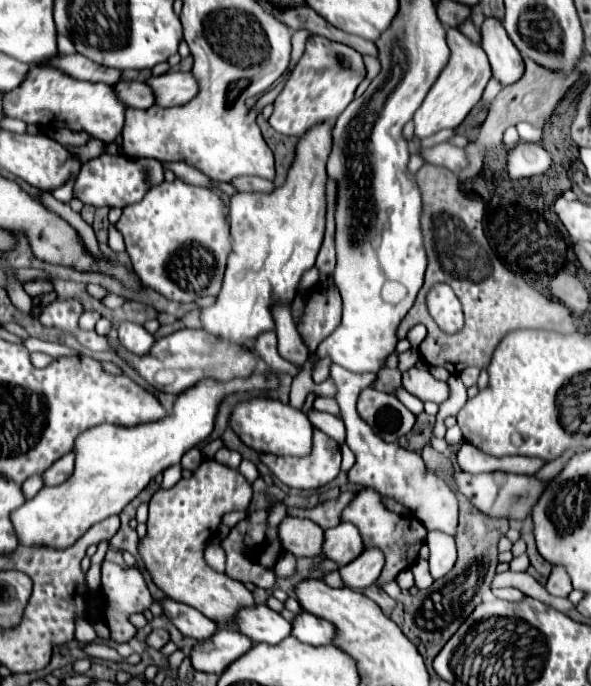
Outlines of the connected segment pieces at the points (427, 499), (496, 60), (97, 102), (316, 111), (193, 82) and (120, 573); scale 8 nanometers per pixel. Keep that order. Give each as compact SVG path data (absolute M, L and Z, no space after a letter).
M331 365L329 377L333 379L333 383L337 387L337 393L333 399L337 401L341 419L347 427L347 445L351 447L351 451L355 453L355 459L357 459L349 471L349 481L365 485L365 487L373 487L375 491L403 503L405 507L409 507L413 511L413 515L427 529L439 529L447 535L455 535L457 499L451 493L451 489L439 477L435 477L431 471L427 471L421 455L405 451L397 443L385 443L381 437L377 437L377 433L373 433L373 429L369 429L369 425L357 413L357 399L359 399L361 389L369 387L377 375L375 373L357 375L357 373L349 373L347 369L341 369L339 365Z
M487 19L481 29L481 47L489 57L493 79L497 79L503 87L513 85L523 77L523 57L517 47L511 43L503 25L497 19Z
M31 67L27 79L19 89L3 95L5 115L35 123L41 127L67 127L71 131L85 131L105 143L115 141L125 125L127 105L117 97L115 89L105 83L89 83L69 77L55 67Z
M311 35L307 39L303 57L291 71L289 79L285 81L281 93L273 103L273 123L269 117L269 125L273 125L277 133L301 137L305 131L309 131L309 127L325 121L335 121L353 101L355 89L363 79L365 63L361 53L343 43L333 43L321 35Z
M183 71L151 77L147 83L153 87L159 107L185 105L199 93L199 85L193 73L183 73Z
M105 561L103 567L103 579L101 579L101 597L103 597L103 621L107 623L107 627L111 629L111 639L117 641L117 643L123 643L123 641L129 641L133 635L135 635L135 627L129 623L129 615L131 613L143 613L151 603L153 603L153 597L147 589L147 583L145 583L145 577L141 575L141 571L137 569L123 569L115 563L109 563Z

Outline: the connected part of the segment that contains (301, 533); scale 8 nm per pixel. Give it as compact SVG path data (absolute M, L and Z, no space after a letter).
M285 517L279 525L283 549L295 557L323 557L325 531L309 519Z

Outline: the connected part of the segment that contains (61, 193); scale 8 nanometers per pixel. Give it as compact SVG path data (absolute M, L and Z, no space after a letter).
M69 177L61 187L57 187L53 191L53 197L59 199L59 201L63 201L63 203L69 203L69 199L73 197L73 185L75 185L75 177Z

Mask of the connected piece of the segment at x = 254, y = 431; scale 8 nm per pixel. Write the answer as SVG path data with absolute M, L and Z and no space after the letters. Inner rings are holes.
M259 397L239 403L233 409L229 425L245 445L259 453L271 453L279 457L307 457L313 447L313 425L309 423L309 417L303 415L299 409L293 409L291 405L275 399Z

